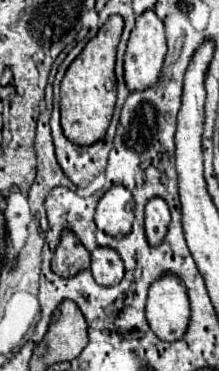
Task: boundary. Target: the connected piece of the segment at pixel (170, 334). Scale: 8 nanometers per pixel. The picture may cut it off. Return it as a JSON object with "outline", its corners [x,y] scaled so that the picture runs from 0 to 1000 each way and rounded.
{"outline":[[[753,739],[689,765],[662,852],[735,916],[790,922],[845,900],[863,873],[863,803],[808,744]]]}

